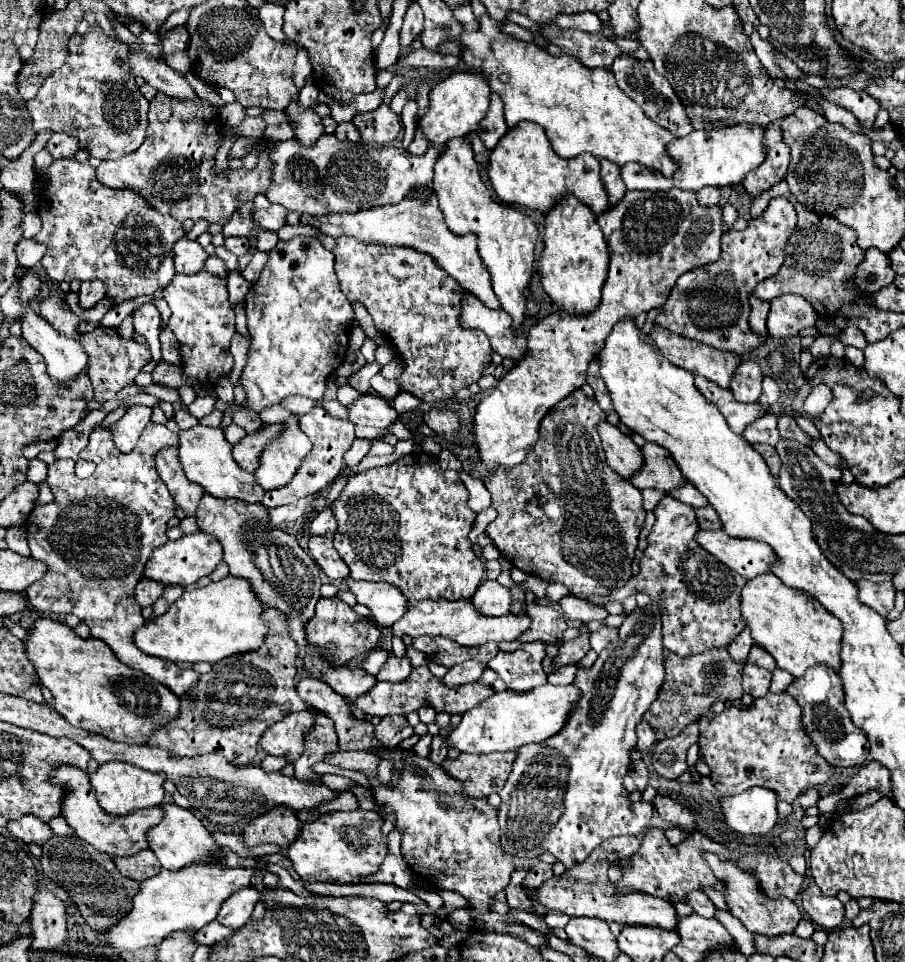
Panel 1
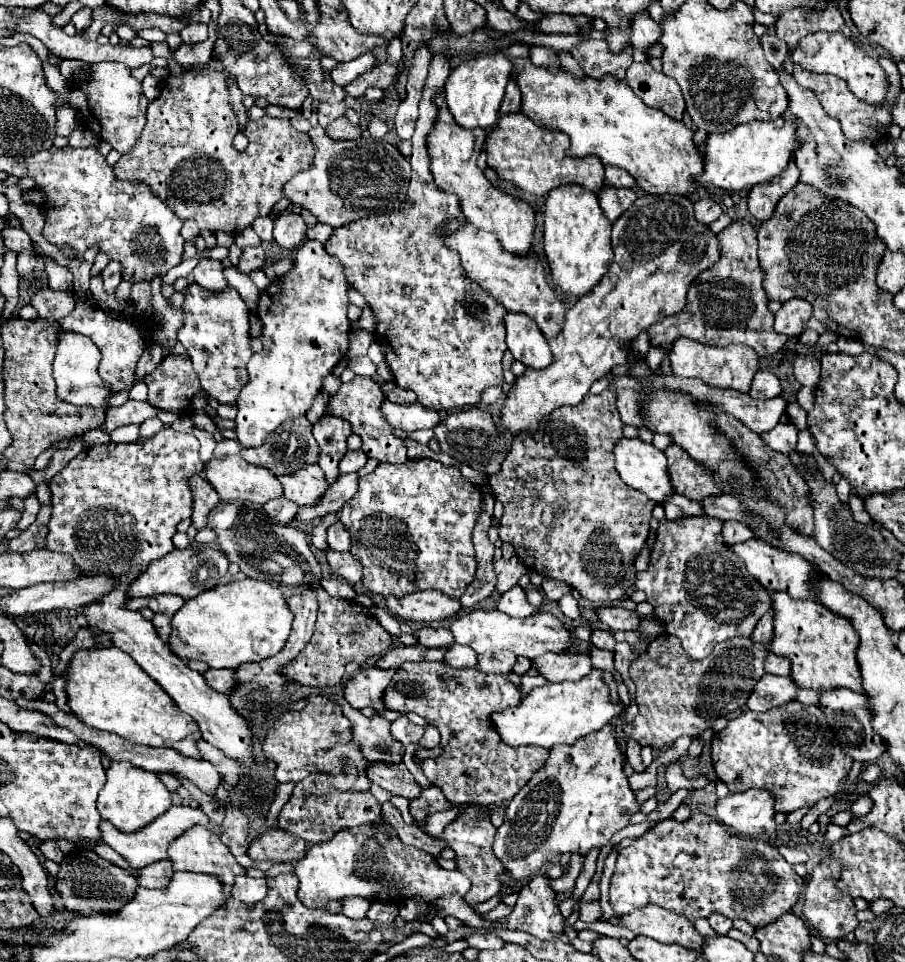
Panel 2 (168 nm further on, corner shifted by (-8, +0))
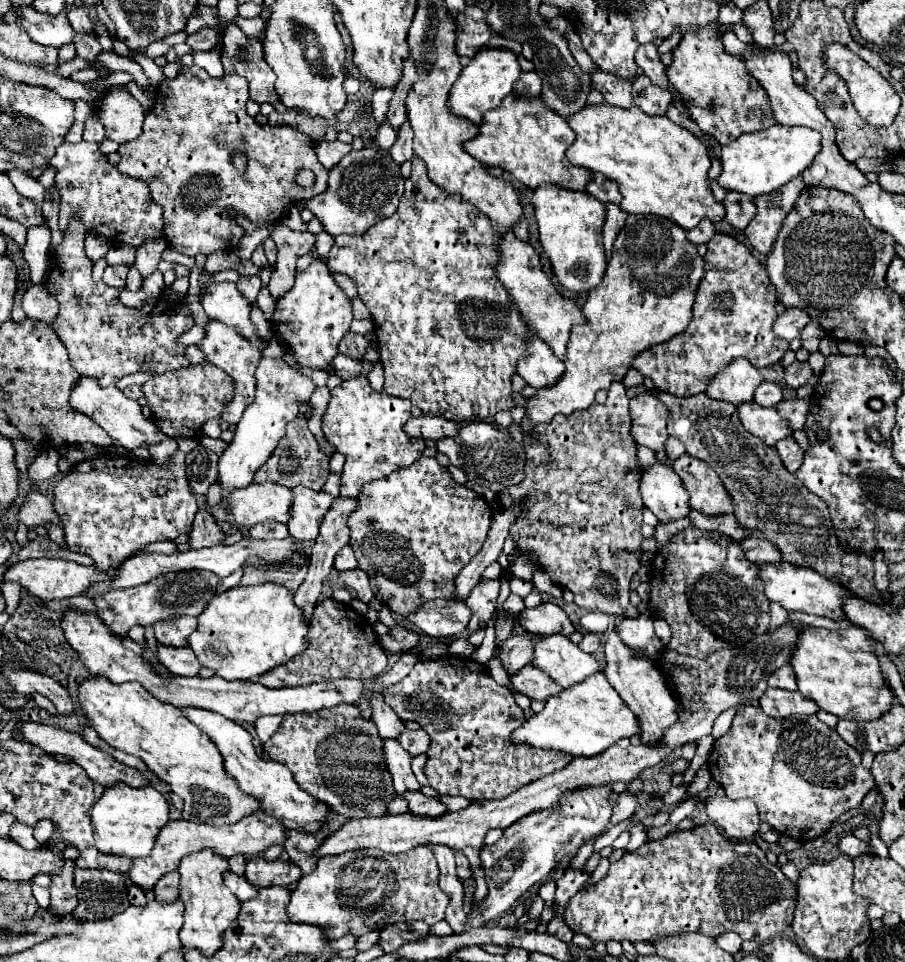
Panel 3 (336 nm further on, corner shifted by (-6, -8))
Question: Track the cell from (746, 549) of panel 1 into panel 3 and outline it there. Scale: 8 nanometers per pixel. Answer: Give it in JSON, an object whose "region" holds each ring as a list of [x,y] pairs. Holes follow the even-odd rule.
{"region":[[[764,562],[758,564],[758,576],[766,586],[766,596],[770,602],[778,602],[788,612],[806,612],[816,616],[828,616],[832,620],[844,618],[842,598],[846,588],[842,588],[836,580],[828,580],[812,568],[802,568],[790,562]]]}

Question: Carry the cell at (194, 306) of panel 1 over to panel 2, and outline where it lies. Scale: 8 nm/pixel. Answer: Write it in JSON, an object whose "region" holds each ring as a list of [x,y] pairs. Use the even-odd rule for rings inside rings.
{"region":[[[192,284],[184,300],[184,326],[178,332],[178,340],[184,344],[192,358],[194,370],[200,376],[202,390],[218,404],[236,406],[238,394],[248,382],[246,362],[254,354],[248,332],[248,308],[234,288],[224,292],[208,292],[198,284]]]}

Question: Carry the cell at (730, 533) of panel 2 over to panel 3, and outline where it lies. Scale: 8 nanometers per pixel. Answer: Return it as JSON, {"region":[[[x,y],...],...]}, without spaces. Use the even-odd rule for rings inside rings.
{"region":[[[744,540],[740,542],[742,546],[742,554],[746,560],[750,562],[776,562],[780,560],[780,552],[776,552],[776,546],[772,546],[772,542],[768,540]]]}

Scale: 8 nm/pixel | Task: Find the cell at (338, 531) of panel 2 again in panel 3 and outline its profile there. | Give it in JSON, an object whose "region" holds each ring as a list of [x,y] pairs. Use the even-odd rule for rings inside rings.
{"region":[[[346,544],[346,546],[336,554],[334,568],[336,568],[336,570],[352,570],[352,568],[356,568],[356,566],[358,566],[358,562],[356,562],[356,558],[354,558],[354,552],[352,552],[350,544]]]}

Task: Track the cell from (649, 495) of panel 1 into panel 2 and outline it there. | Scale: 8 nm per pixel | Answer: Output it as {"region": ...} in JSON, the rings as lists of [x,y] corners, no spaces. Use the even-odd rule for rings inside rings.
{"region":[[[678,494],[668,496],[662,506],[666,510],[666,520],[678,520],[678,518],[686,518],[686,516],[702,516],[704,514],[704,506],[700,502],[688,500],[686,496],[678,496]]]}

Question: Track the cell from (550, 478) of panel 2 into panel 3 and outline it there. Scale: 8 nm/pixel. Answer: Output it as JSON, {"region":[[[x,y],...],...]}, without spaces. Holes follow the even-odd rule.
{"region":[[[612,382],[608,388],[608,398],[606,404],[592,404],[586,410],[580,412],[572,412],[570,416],[556,416],[552,420],[552,424],[540,424],[534,426],[532,432],[528,432],[524,436],[524,454],[526,454],[526,466],[524,466],[524,480],[516,486],[508,486],[498,494],[498,500],[502,504],[504,510],[512,510],[516,504],[522,504],[522,512],[516,516],[514,524],[510,526],[510,536],[514,538],[514,544],[520,552],[528,552],[534,554],[538,558],[540,568],[550,576],[550,580],[562,588],[568,588],[574,594],[574,602],[580,608],[586,610],[598,610],[598,612],[606,612],[606,614],[624,614],[624,616],[638,616],[638,610],[634,606],[630,606],[630,580],[632,576],[638,572],[640,558],[642,558],[642,500],[640,500],[640,464],[636,458],[636,442],[632,440],[632,436],[628,436],[628,428],[630,428],[630,414],[628,414],[628,396],[626,396],[626,388],[622,382]]]}

